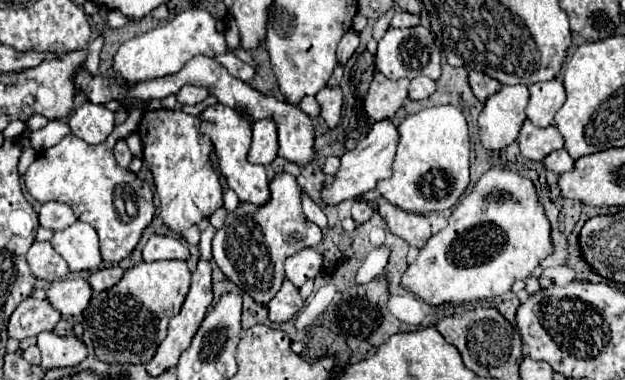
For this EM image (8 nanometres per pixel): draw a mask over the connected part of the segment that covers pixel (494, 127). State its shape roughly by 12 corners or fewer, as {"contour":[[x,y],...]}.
{"contour":[[503,86],[479,114],[487,150],[517,140],[529,86]]}

